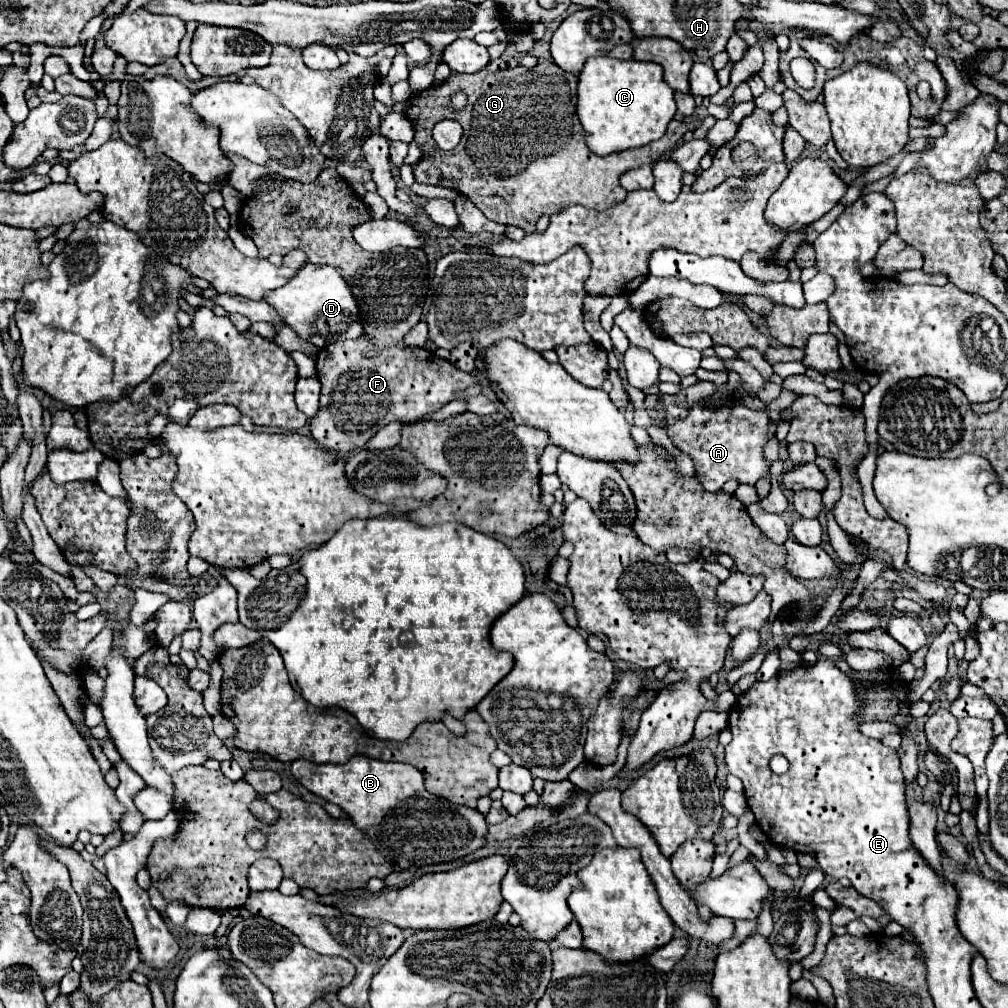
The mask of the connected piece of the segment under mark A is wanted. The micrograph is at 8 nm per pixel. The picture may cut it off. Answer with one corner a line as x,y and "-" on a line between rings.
727,397
721,407
699,405
689,409
687,417
681,421
669,425
665,419
653,419
653,425
665,429
673,445
695,459
697,479
711,493
719,491
729,479
735,479
743,485
755,485
759,479
771,477
769,461
763,455
763,447
767,443
765,411
753,411
741,405
737,399

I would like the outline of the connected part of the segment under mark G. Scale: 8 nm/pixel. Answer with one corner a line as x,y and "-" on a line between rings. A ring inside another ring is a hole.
543,57
531,69
517,65
513,69
509,67
497,73
489,73
483,69
477,75
453,75
445,79
441,87
411,95
407,117
415,127
415,141
423,147
423,155
413,169
415,181
449,187
473,201
489,219
505,225
517,225
525,233
531,233
535,229
535,223
541,215
553,215
567,205
583,205
595,211
605,211
613,205
619,205
621,201
625,201
627,195
627,191
619,185
619,177
629,169
635,169
639,165
653,165
655,161
659,161
665,153
673,151
681,143
683,133
687,131
687,123
679,123
673,119
661,139
651,141
643,147
611,153
605,157
589,153
583,137
583,127
577,117
577,77
559,69
553,61
-
455,91
465,91
469,97
463,113
451,113
447,107
441,105
441,97
453,95
-
441,119
453,119
463,125
463,139
453,151
439,149
431,137
431,129

